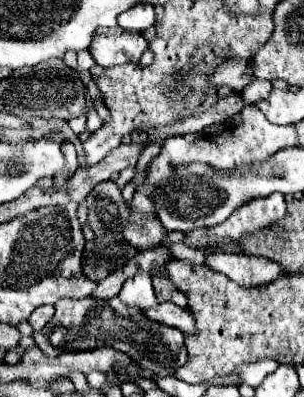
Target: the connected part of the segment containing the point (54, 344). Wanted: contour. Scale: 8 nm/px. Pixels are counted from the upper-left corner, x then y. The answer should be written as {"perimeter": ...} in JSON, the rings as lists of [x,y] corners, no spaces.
{"perimeter":[[[83,297],[83,299],[57,301],[55,315],[39,333],[33,333],[33,339],[47,357],[57,357],[59,353],[65,351],[83,351],[107,345],[127,353],[143,369],[151,369],[159,377],[175,375],[175,371],[189,357],[185,347],[185,335],[179,329],[151,321],[143,311],[123,305],[119,297],[113,299]]]}

